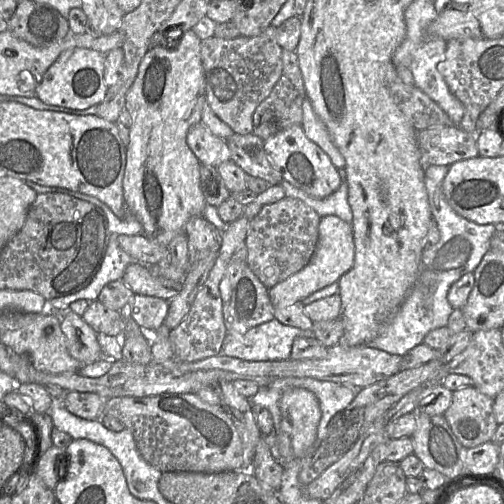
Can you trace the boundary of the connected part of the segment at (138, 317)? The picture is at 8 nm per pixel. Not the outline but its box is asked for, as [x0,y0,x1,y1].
[126,294,169,331]

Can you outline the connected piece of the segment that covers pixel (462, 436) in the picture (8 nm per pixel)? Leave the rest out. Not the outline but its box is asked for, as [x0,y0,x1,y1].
[443,386,498,448]

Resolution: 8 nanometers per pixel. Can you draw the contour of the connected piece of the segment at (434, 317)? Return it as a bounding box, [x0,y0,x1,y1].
[367,165,498,356]

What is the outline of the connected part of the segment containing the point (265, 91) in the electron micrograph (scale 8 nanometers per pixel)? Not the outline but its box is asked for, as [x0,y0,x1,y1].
[201,25,283,134]

